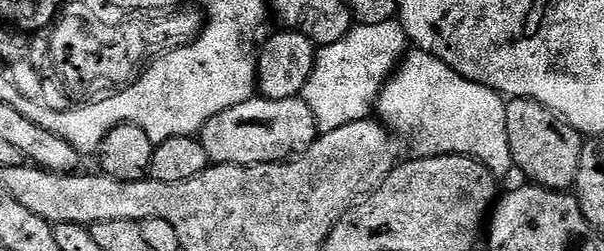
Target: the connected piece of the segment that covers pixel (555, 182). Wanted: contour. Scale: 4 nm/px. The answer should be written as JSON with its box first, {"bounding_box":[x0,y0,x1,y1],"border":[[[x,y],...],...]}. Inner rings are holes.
{"bounding_box":[506,99,585,192],"border":[[[533,99],[507,100],[506,129],[515,170],[521,171],[529,184],[551,191],[571,192],[575,188],[585,136]]]}

